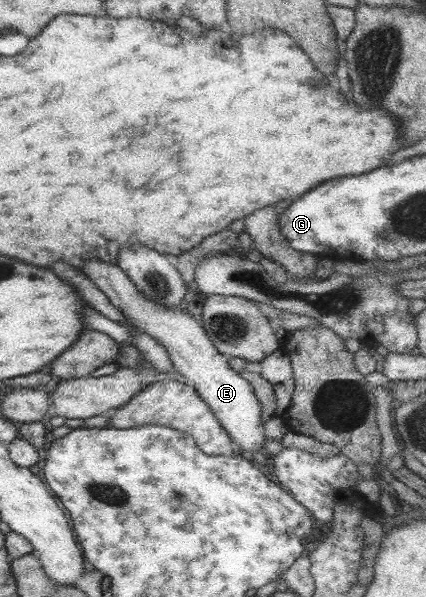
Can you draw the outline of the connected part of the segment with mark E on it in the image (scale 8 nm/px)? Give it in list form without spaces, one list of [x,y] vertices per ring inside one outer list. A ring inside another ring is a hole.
[[[88,261],[82,273],[86,273],[98,291],[104,293],[106,300],[123,313],[128,323],[162,344],[168,352],[175,373],[179,373],[186,383],[195,388],[197,395],[234,442],[236,450],[262,452],[261,447],[266,440],[261,421],[262,407],[253,395],[250,384],[228,366],[227,359],[212,345],[199,322],[179,308],[162,307],[144,298],[117,265]]]

